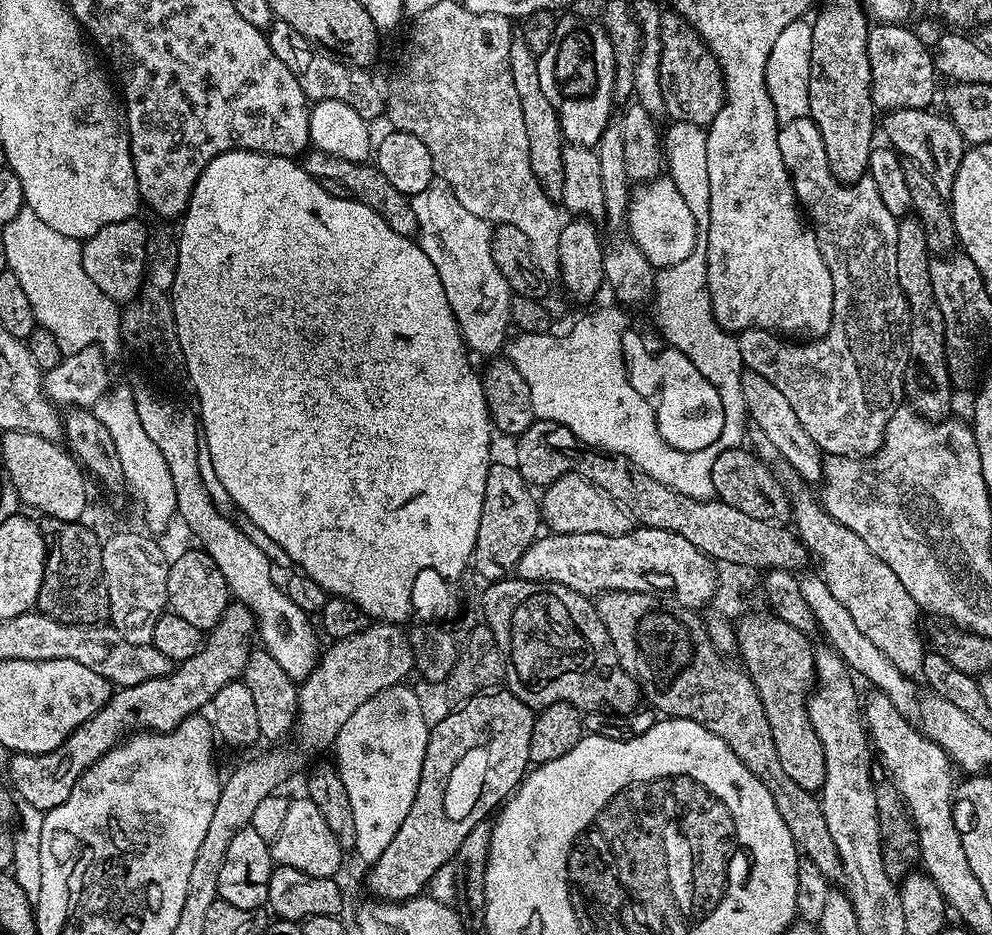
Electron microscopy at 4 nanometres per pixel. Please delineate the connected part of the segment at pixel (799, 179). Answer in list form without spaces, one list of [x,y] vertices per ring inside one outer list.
[[[803,116],[797,120],[786,120],[781,123],[780,133],[778,134],[778,150],[782,150],[782,158],[786,162],[786,170],[792,179],[792,185],[796,191],[796,199],[807,219],[810,221],[810,227],[816,233],[816,241],[822,250],[824,260],[832,269],[832,281],[834,282],[834,310],[832,311],[832,325],[827,336],[821,336],[819,340],[811,342],[793,342],[779,334],[768,332],[764,328],[747,328],[745,332],[739,333],[740,353],[744,359],[745,365],[751,371],[762,374],[786,398],[790,401],[790,406],[794,406],[794,414],[798,414],[798,422],[814,438],[814,442],[820,448],[821,453],[828,456],[858,456],[867,458],[873,456],[884,444],[884,431],[894,414],[894,410],[901,401],[904,400],[904,371],[908,365],[908,303],[902,294],[902,286],[898,286],[898,217],[890,214],[886,206],[882,204],[882,198],[878,194],[878,186],[874,186],[874,178],[865,175],[855,184],[842,184],[834,178],[834,174],[828,165],[826,150],[822,146],[822,134],[818,134],[818,126],[808,116]]]

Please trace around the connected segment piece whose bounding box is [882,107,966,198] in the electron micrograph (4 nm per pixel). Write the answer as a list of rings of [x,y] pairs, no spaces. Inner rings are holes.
[[[899,108],[893,112],[884,112],[882,116],[882,132],[889,145],[900,153],[901,157],[907,158],[916,164],[938,186],[938,194],[945,198],[951,197],[954,178],[958,174],[958,166],[962,166],[962,158],[966,151],[966,141],[949,120],[947,115],[939,111],[932,112],[927,108]]]

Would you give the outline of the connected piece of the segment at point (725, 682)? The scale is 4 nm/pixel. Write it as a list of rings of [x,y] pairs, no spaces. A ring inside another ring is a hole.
[[[605,592],[595,601],[595,606],[610,634],[618,662],[635,678],[641,697],[665,717],[693,720],[698,722],[698,726],[706,726],[710,734],[718,734],[718,738],[722,738],[722,742],[734,750],[746,770],[750,770],[750,774],[754,774],[754,778],[758,778],[758,782],[770,790],[770,798],[774,798],[774,806],[778,806],[778,814],[782,814],[782,822],[786,822],[786,830],[790,830],[801,857],[814,862],[829,882],[843,881],[842,858],[838,854],[838,846],[834,846],[834,838],[830,838],[819,799],[813,793],[802,790],[802,786],[798,786],[798,782],[794,782],[794,778],[782,770],[778,750],[774,750],[774,734],[770,734],[770,722],[766,722],[766,710],[762,710],[757,688],[743,669],[732,666],[729,659],[713,648],[703,619],[700,620],[693,609],[683,608],[671,599],[651,592]]]

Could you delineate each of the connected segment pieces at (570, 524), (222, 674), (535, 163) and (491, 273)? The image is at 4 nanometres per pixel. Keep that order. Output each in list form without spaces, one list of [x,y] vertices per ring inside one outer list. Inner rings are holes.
[[[563,476],[558,478],[543,489],[544,497],[539,497],[540,514],[545,525],[549,524],[552,532],[561,532],[562,534],[626,534],[631,532],[634,527],[634,521],[625,508],[616,504],[600,488],[596,488],[586,478],[581,476]]]
[[[239,602],[229,603],[219,624],[207,633],[203,648],[198,654],[194,654],[194,658],[179,661],[178,666],[173,667],[172,672],[162,678],[150,678],[150,682],[138,682],[138,686],[129,688],[116,688],[109,695],[108,703],[102,705],[90,718],[86,718],[86,722],[82,722],[82,726],[78,726],[72,731],[66,738],[66,742],[62,742],[62,746],[37,756],[25,752],[15,753],[11,757],[12,761],[8,764],[8,772],[12,775],[11,787],[19,799],[37,807],[43,813],[48,812],[54,806],[62,806],[62,802],[66,802],[66,798],[70,798],[70,790],[74,790],[80,775],[86,770],[90,770],[90,766],[94,766],[94,762],[98,762],[98,758],[102,758],[115,744],[125,739],[126,734],[135,733],[137,730],[172,732],[187,716],[195,716],[201,710],[207,709],[211,705],[214,694],[218,694],[218,690],[222,690],[222,686],[243,677],[244,667],[248,665],[248,654],[254,647],[256,631],[256,617],[252,615],[252,609]]]
[[[520,34],[513,35],[510,42],[510,74],[514,77],[514,90],[518,90],[518,102],[522,102],[522,122],[526,126],[526,142],[530,142],[532,173],[549,196],[559,197],[562,190],[562,154],[566,141],[560,135],[558,114],[550,103],[550,98],[546,98],[538,78],[537,49],[532,49]]]
[[[433,182],[429,188],[422,190],[417,196],[411,197],[411,202],[416,219],[418,243],[426,254],[426,258],[430,258],[430,262],[434,262],[434,270],[438,270],[442,290],[446,290],[446,298],[450,302],[452,313],[460,327],[460,337],[464,339],[465,344],[475,355],[477,352],[480,356],[488,356],[487,358],[495,357],[499,353],[496,351],[500,347],[501,351],[509,339],[509,337],[507,338],[507,328],[510,328],[514,293],[506,282],[506,278],[502,278],[502,270],[498,270],[498,266],[494,262],[492,253],[493,225],[470,214],[470,210],[466,210],[466,206],[462,206],[462,202],[458,202],[458,198],[454,198],[451,190],[440,182]]]

